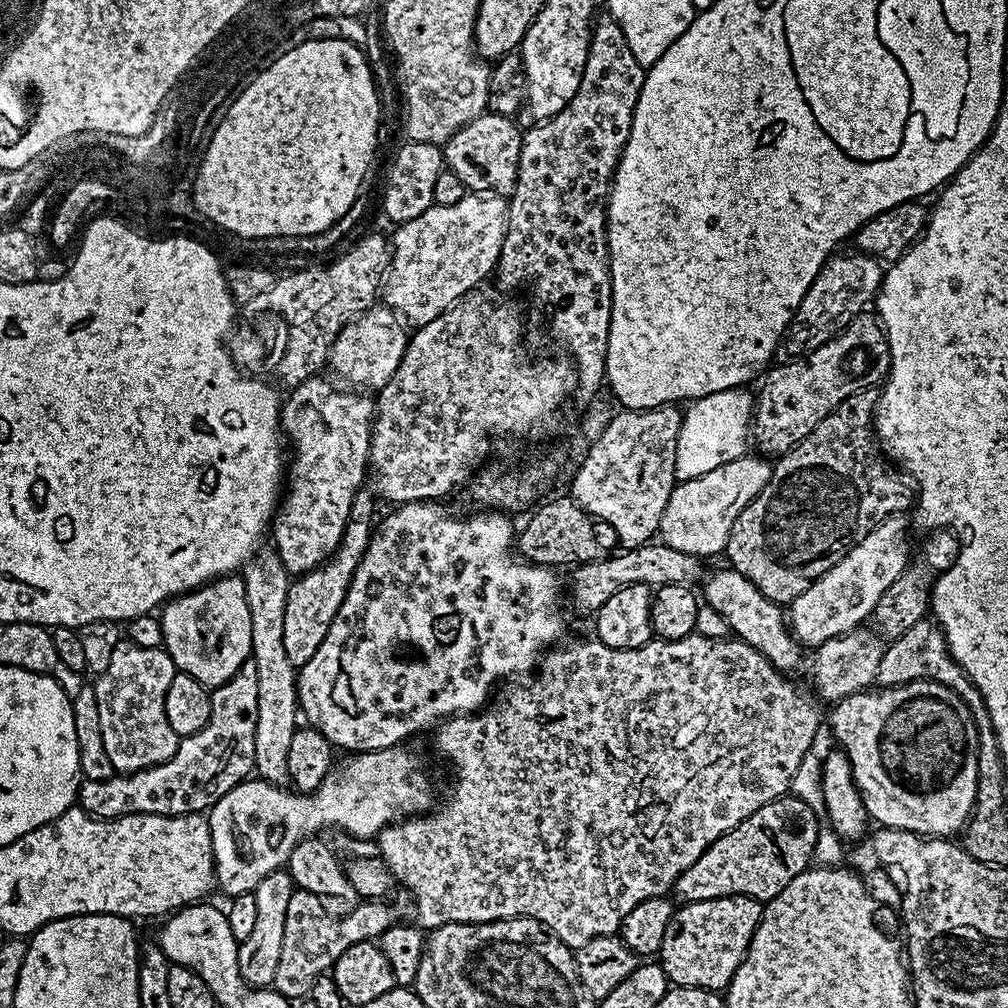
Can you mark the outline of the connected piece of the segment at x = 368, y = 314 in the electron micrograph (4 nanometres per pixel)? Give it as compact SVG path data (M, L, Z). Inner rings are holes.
M376 306L371 310L365 310L349 320L337 334L332 350L328 353L327 363L342 379L352 383L349 385L373 384L373 389L379 390L386 382L390 382L394 370L398 370L402 362L402 354L409 341L406 332L404 336L404 331L405 325L391 308Z

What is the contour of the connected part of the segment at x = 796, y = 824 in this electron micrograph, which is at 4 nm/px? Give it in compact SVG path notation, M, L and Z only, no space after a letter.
M785 794L778 800L766 802L750 818L746 818L734 830L722 834L706 851L700 855L698 862L690 866L675 881L672 887L673 899L681 905L694 902L712 901L723 896L748 896L752 900L767 902L773 900L794 877L802 874L813 861L812 851L816 845L817 813L797 796Z

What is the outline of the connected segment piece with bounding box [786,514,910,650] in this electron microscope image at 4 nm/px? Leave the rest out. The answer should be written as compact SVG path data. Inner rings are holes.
M893 514L882 524L878 524L862 542L852 547L842 559L826 574L822 574L802 594L798 594L786 608L786 624L793 636L805 649L815 650L821 644L836 636L845 636L847 632L859 629L863 620L867 621L876 609L878 598L886 594L886 590L898 579L910 563L908 557L908 524L905 517Z

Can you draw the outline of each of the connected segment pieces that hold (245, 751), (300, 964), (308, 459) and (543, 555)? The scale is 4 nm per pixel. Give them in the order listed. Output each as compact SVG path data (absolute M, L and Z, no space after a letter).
M245 662L231 678L211 689L212 713L208 724L183 737L176 753L158 766L137 772L114 774L109 780L81 779L75 803L98 820L116 820L120 816L154 814L186 816L204 814L241 780L253 775L254 730L258 710L256 665Z
M293 891L290 906L286 906L286 930L282 934L282 955L278 970L274 970L271 987L280 995L296 1002L307 997L318 977L325 975L350 946L379 937L394 923L384 902L360 902L348 910L341 920L328 920L325 901L312 892Z
M314 374L306 382L302 382L296 388L291 389L287 393L288 397L285 395L283 397L281 406L280 406L280 426L283 432L283 435L286 437L287 443L288 440L292 443L292 465L287 465L286 468L286 488L288 484L288 493L283 493L282 499L278 504L278 511L274 516L274 523L270 528L270 536L273 536L276 539L276 548L274 548L275 555L280 557L280 562L283 564L284 568L290 574L303 574L312 568L318 567L320 564L323 564L329 556L332 555L332 552L340 545L340 539L342 534L346 530L349 520L352 519L352 503L356 497L357 492L361 491L363 482L366 480L366 471L368 468L368 450L370 448L370 442L372 441L372 417L374 415L374 400L370 395L368 396L359 396L359 391L348 390L352 392L339 392L334 385L331 384L328 380L323 380L320 377L320 374Z
M571 498L547 500L545 499L527 517L529 520L525 522L524 529L521 532L519 529L514 540L515 551L527 563L541 566L557 566L556 564L576 566L605 559L604 544L600 541L599 534L596 533L596 528L598 529L597 521L589 516L583 508L579 508L575 500Z

